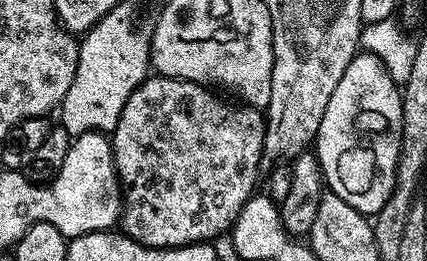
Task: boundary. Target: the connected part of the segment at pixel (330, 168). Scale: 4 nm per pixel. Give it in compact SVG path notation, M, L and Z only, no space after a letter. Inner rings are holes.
M358 54L354 56L351 66L343 70L343 78L339 78L339 86L335 86L335 94L331 94L331 102L327 102L323 122L316 132L319 140L317 157L328 189L343 198L347 206L364 212L370 218L383 210L396 186L404 126L401 102L402 89L392 80L380 59L370 54Z

